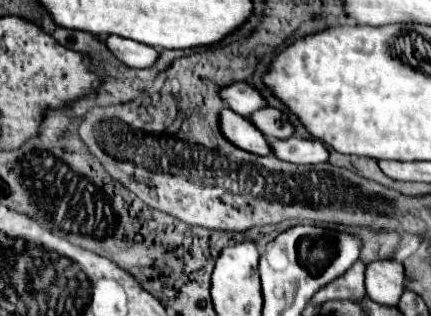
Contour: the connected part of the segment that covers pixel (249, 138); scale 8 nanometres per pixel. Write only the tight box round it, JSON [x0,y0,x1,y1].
[220,107,272,155]

